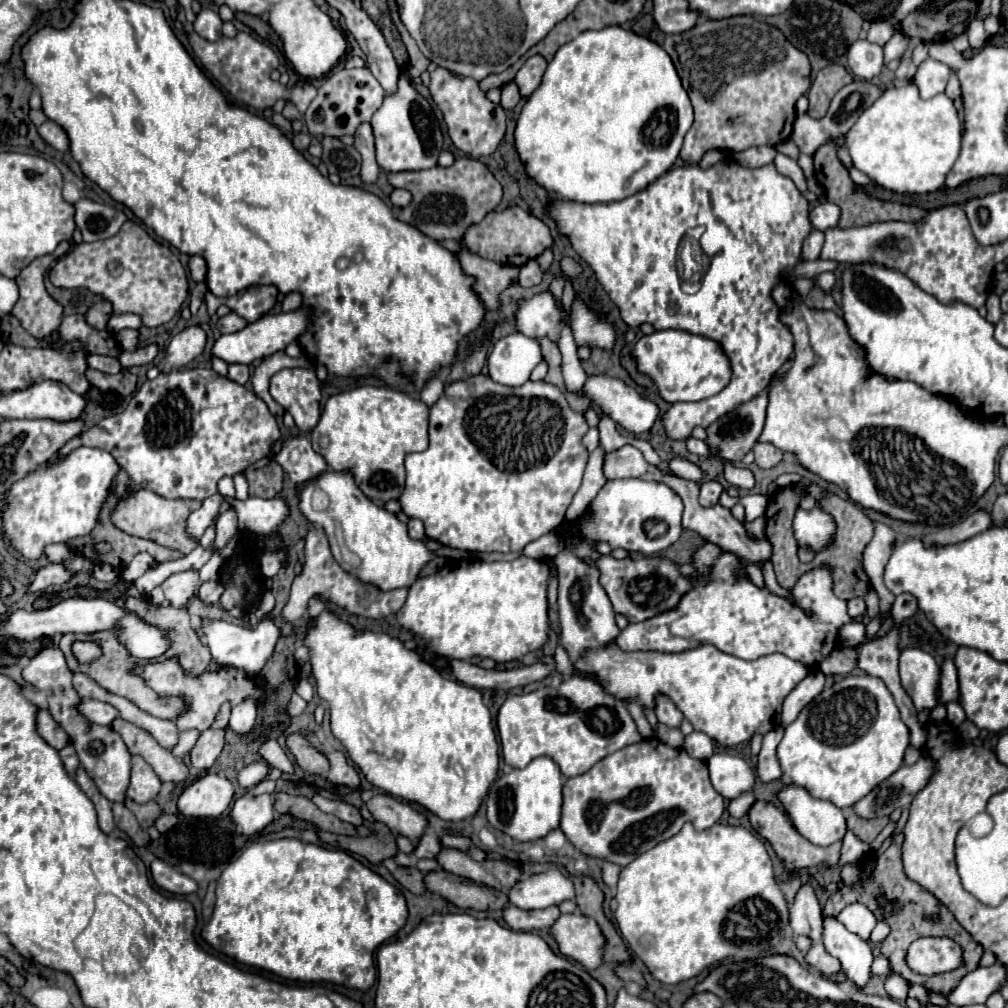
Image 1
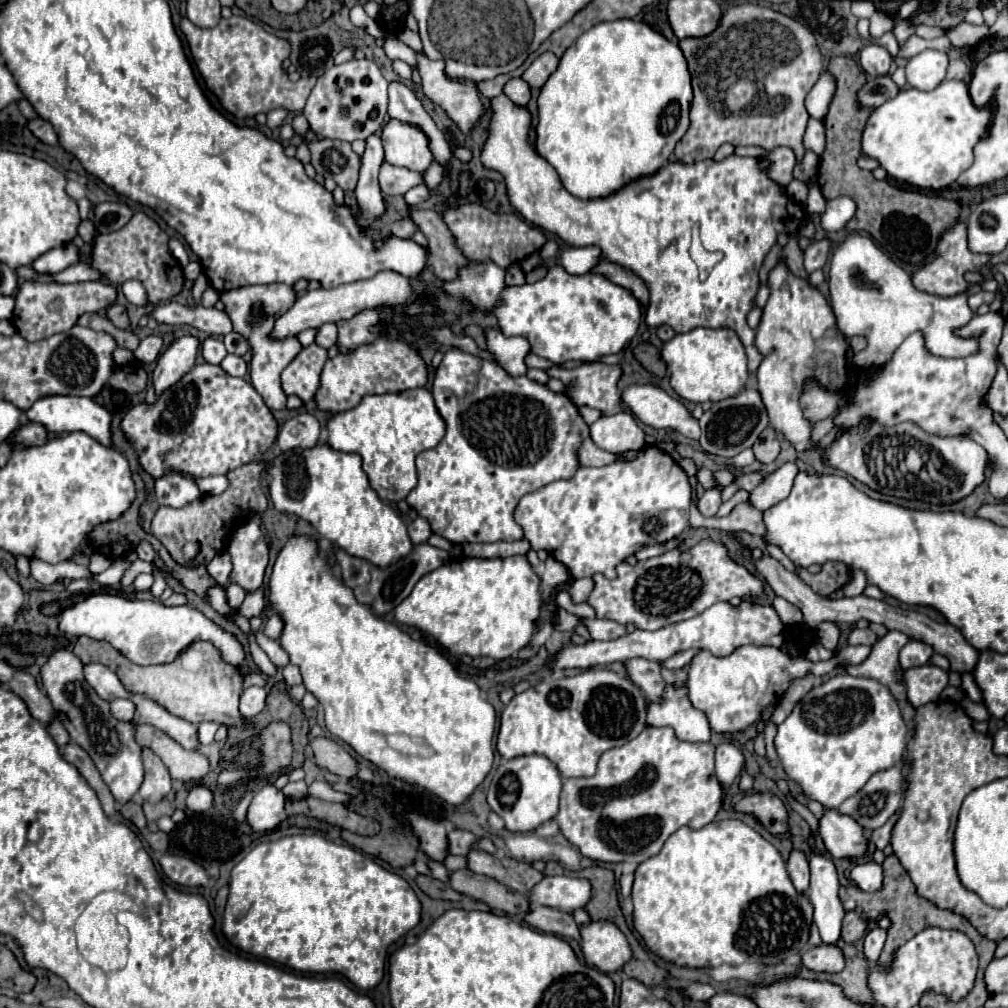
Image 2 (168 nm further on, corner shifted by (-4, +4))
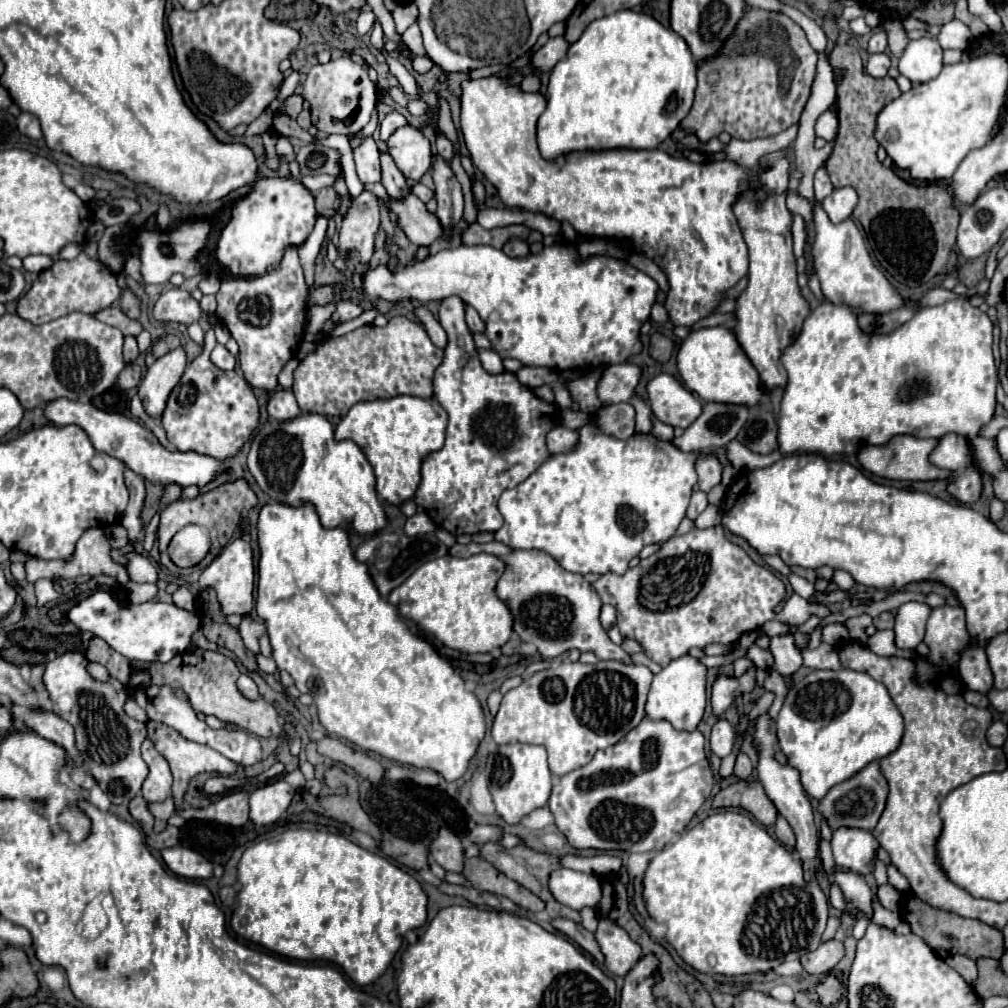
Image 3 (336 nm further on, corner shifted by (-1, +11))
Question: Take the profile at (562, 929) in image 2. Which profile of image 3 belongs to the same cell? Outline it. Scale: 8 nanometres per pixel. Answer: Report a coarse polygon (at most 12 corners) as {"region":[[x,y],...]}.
{"region":[[557,917],[551,921],[557,931],[573,939],[599,963],[599,951],[593,933],[581,923]]}

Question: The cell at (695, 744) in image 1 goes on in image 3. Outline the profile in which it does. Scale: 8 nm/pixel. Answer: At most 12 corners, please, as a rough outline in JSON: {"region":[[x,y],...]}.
{"region":[[683,655],[655,675],[645,715],[695,731],[707,667]]}

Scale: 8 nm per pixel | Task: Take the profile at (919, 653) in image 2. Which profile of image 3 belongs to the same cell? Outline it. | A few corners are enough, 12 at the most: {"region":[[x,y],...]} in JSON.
{"region":[[905,603],[895,615],[895,645],[915,649],[931,607]]}

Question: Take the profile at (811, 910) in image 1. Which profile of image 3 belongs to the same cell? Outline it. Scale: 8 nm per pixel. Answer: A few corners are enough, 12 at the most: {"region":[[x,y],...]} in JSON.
{"region":[[777,817],[777,839],[793,849],[795,835],[785,817]]}

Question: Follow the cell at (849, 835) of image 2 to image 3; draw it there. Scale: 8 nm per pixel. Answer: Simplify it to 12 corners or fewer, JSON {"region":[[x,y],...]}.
{"region":[[857,827],[833,831],[837,867],[863,875],[873,869],[879,843]]}

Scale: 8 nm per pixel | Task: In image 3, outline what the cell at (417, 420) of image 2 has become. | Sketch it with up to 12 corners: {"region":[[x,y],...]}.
{"region":[[413,395],[361,401],[335,427],[381,499],[413,499],[447,411]]}

